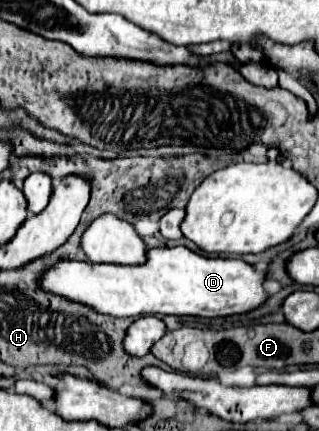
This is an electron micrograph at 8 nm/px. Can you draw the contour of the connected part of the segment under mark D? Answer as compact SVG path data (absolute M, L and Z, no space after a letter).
M164 247L148 251L148 261L144 265L124 267L124 265L104 265L104 263L84 263L84 261L58 261L52 269L48 269L42 279L40 287L44 291L62 295L66 299L78 301L88 305L104 315L114 317L140 317L140 315L190 315L190 317L230 317L242 315L262 307L268 299L268 291L264 289L266 271L254 269L254 265L236 259L236 257L204 257L186 247Z

